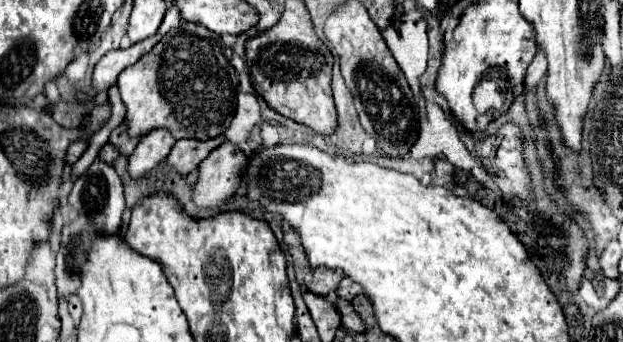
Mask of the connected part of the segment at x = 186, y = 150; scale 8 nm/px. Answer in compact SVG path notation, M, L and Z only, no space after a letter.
M219 135L219 139L209 139L207 143L199 143L195 139L179 139L173 145L173 149L171 149L171 153L169 153L169 157L167 157L165 163L171 165L171 167L175 167L177 173L189 175L223 141L225 141L223 135Z

